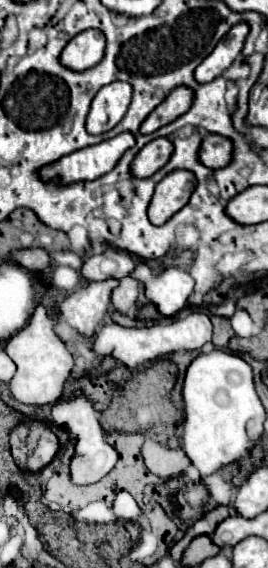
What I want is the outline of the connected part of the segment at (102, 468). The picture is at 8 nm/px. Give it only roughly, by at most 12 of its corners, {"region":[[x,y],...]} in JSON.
{"region":[[90,397],[52,405],[52,423],[76,435],[72,481],[100,481],[118,453],[104,441]]}

